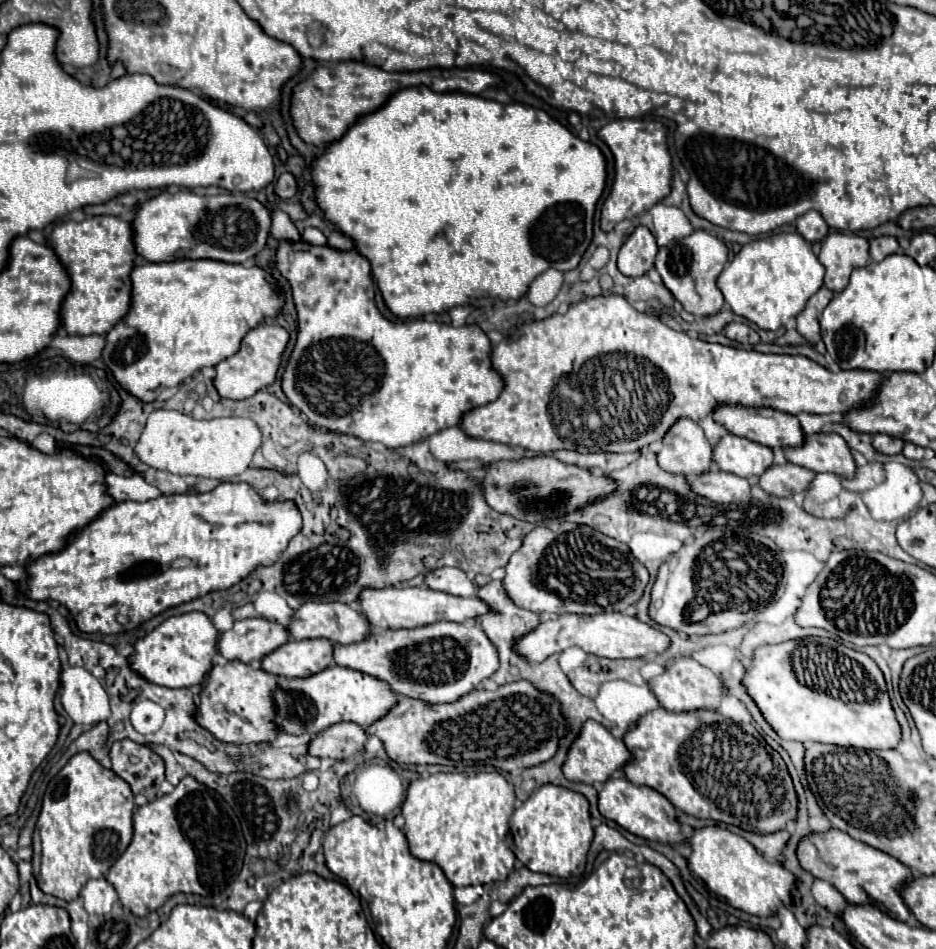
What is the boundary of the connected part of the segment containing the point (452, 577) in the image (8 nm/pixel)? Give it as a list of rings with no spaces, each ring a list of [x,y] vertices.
[[[440,567],[440,569],[428,571],[424,575],[424,583],[426,583],[426,587],[430,587],[434,591],[442,591],[442,593],[458,595],[458,597],[476,595],[476,587],[472,585],[472,581],[466,577],[464,571],[460,571],[456,567]]]

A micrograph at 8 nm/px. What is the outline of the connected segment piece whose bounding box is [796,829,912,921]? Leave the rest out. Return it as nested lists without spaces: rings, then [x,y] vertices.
[[[830,829],[824,833],[804,835],[798,843],[796,855],[802,869],[810,871],[816,879],[824,879],[830,885],[834,885],[844,895],[846,901],[862,903],[858,899],[858,893],[866,891],[868,899],[878,907],[882,905],[882,909],[892,919],[908,921],[910,911],[900,897],[900,887],[904,885],[904,881],[910,881],[912,875],[906,865],[902,865],[898,859],[890,857],[888,853],[882,853],[880,849],[874,849],[862,841],[852,839],[848,833],[840,829]]]

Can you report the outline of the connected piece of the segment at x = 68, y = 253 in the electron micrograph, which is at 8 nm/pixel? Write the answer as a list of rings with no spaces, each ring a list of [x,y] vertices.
[[[90,217],[84,221],[58,221],[46,237],[58,261],[70,277],[70,291],[60,307],[60,325],[68,335],[106,335],[124,315],[130,305],[130,271],[134,267],[134,247],[130,241],[130,223],[118,217]]]

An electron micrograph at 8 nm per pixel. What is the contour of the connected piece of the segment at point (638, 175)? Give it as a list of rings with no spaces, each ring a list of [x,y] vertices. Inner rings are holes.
[[[614,119],[606,123],[598,137],[610,147],[616,163],[616,175],[610,195],[602,203],[600,229],[612,231],[622,219],[632,219],[638,213],[648,211],[670,193],[672,159],[666,145],[666,129],[652,119]]]

